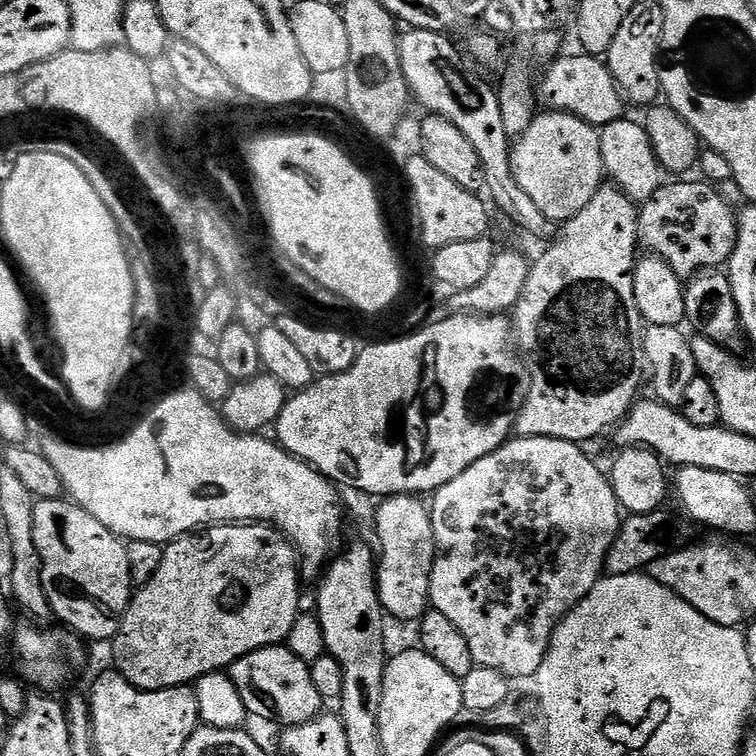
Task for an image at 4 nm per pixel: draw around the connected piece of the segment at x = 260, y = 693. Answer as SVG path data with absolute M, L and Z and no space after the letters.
M271 644L268 648L259 648L232 663L230 675L249 717L273 716L281 720L281 725L291 726L305 724L321 715L326 702L314 686L314 678L309 661L303 656L294 654L287 646Z

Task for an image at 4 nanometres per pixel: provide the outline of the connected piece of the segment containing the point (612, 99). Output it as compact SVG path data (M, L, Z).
M577 52L572 56L557 57L550 67L538 92L549 109L568 112L595 127L601 128L612 121L621 120L625 115L626 102L613 78L607 63L586 52Z

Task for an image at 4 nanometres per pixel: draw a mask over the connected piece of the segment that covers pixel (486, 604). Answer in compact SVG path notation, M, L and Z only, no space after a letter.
M516 436L509 439L498 450L486 454L486 458L478 458L474 466L462 470L454 482L446 482L431 497L430 511L434 538L436 539L436 561L432 567L430 578L430 594L428 599L431 607L437 608L466 638L470 645L470 654L474 654L474 662L482 668L496 669L503 676L513 681L535 677L542 666L542 658L546 658L546 650L550 638L554 634L556 625L576 607L580 601L590 594L590 590L605 575L604 563L610 554L610 546L614 546L614 538L618 538L618 530L622 523L622 505L612 489L612 481L604 472L584 453L585 449L579 444L558 438L545 436Z

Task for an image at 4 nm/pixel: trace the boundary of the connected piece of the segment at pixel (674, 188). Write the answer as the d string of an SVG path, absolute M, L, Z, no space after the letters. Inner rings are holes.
M702 180L699 181L684 184L678 182L662 184L640 208L639 245L645 251L662 257L682 280L691 279L697 272L707 268L725 265L737 244L739 217L735 207L732 208L721 194L715 191L717 189L713 185Z

